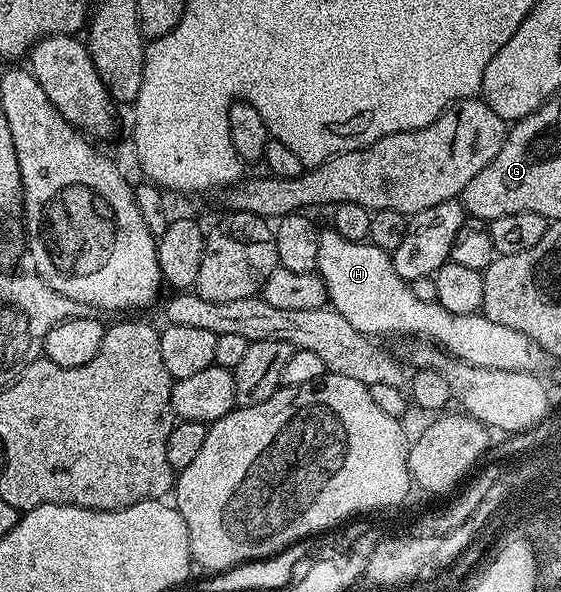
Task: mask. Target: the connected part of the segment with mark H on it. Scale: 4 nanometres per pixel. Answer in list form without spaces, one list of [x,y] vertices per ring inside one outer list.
[[[323,229],[317,245],[317,274],[323,278],[330,306],[346,321],[368,337],[377,335],[415,335],[416,340],[430,341],[470,367],[538,372],[545,352],[525,333],[497,325],[482,313],[462,315],[449,313],[439,303],[421,301],[413,293],[410,282],[402,279],[391,260],[392,252],[370,241],[346,240],[334,229]]]

